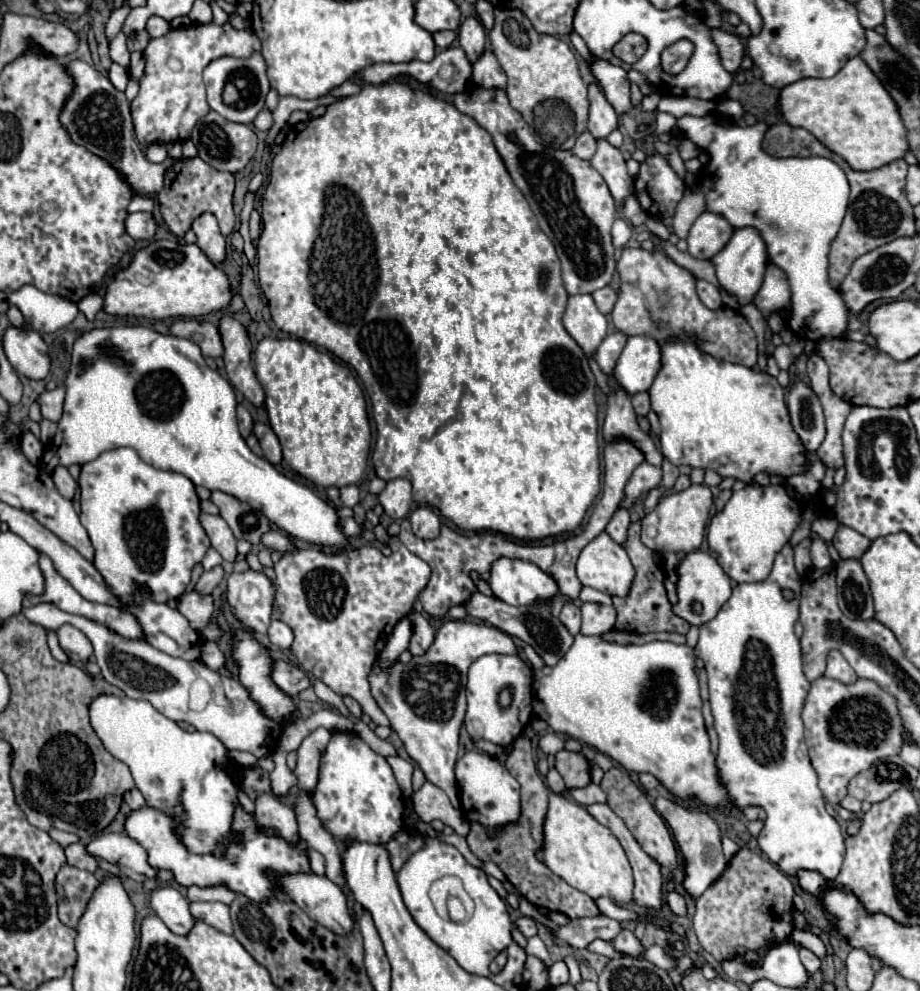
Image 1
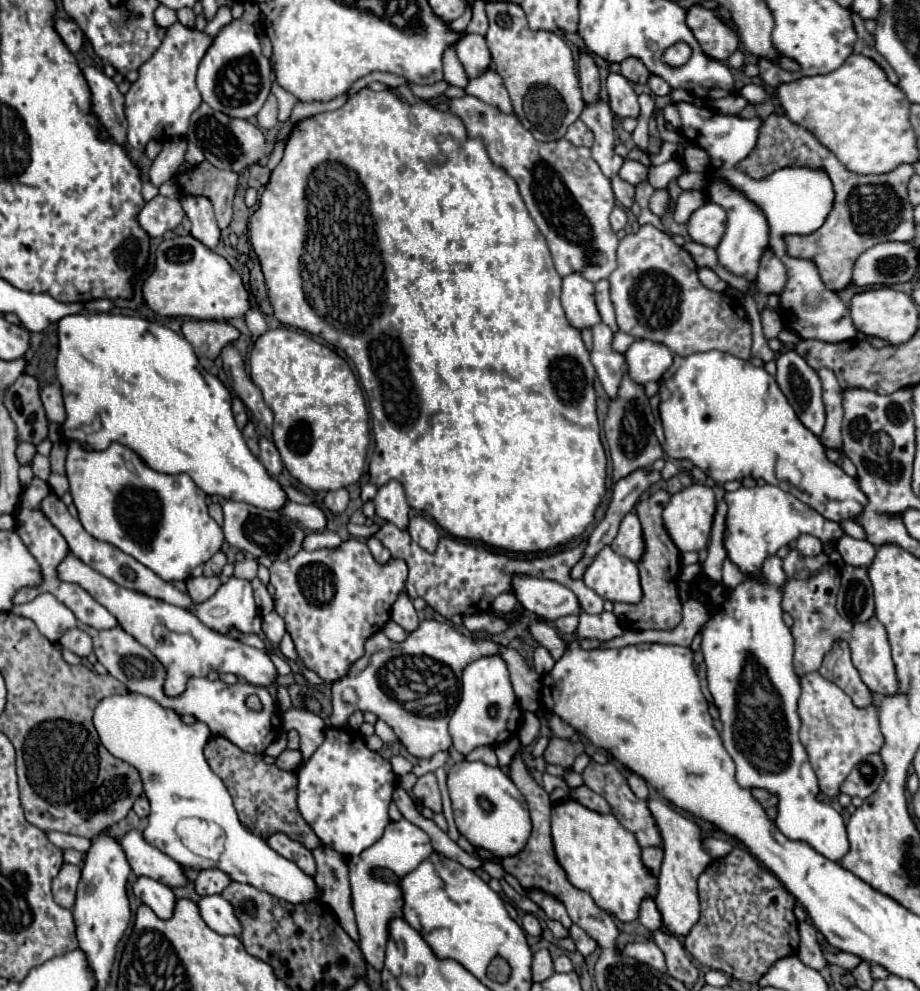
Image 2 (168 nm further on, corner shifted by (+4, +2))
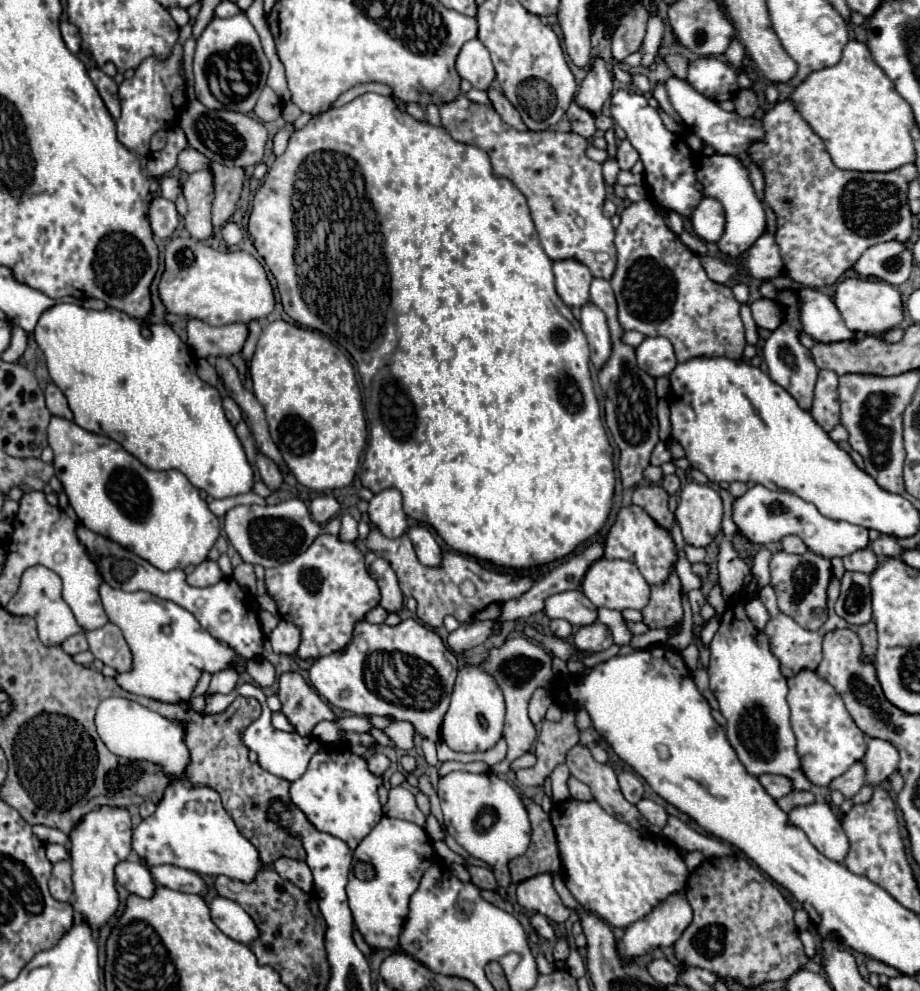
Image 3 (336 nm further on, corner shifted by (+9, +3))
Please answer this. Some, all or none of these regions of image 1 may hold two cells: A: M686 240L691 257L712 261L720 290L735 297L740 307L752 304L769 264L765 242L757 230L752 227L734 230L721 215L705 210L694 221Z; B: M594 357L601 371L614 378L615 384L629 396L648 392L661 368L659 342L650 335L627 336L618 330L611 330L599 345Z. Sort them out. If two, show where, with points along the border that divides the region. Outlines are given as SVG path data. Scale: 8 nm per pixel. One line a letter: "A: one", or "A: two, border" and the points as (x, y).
A: two, border (734, 230), (730, 238), (710, 260)
B: two, border (627, 336), (625, 344), (616, 358), (611, 375)

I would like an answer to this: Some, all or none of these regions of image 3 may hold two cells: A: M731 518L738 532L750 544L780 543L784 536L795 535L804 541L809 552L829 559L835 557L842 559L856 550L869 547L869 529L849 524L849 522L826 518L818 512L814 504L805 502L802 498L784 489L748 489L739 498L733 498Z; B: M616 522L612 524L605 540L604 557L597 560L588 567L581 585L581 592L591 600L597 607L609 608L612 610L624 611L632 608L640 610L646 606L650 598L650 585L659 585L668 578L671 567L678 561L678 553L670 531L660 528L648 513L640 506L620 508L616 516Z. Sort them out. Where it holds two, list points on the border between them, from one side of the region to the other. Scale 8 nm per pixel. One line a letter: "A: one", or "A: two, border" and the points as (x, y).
A: one
B: two, border (604, 557), (631, 561), (649, 585)

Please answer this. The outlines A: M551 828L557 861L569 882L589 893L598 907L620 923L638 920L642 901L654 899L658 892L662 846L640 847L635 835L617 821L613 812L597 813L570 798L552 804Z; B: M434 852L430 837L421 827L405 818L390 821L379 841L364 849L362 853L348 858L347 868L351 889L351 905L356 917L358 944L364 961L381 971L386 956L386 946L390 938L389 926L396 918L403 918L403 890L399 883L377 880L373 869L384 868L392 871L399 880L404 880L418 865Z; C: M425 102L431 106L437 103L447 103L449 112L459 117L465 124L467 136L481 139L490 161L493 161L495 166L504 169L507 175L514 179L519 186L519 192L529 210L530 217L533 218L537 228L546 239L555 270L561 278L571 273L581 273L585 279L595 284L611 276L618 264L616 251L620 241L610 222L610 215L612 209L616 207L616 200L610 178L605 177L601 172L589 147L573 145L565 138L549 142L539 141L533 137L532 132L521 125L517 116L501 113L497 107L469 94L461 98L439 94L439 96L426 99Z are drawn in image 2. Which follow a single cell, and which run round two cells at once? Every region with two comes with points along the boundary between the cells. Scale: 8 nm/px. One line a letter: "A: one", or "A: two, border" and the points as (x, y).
A: two, border (642, 848), (642, 862), (657, 876)
B: one
C: one

